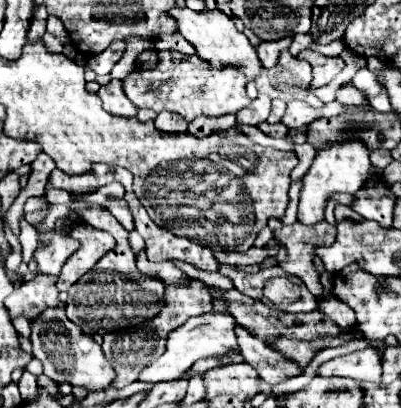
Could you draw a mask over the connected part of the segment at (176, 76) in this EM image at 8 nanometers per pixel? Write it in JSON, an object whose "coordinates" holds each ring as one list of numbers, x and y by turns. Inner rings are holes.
{"coordinates":[[159,51,157,65,153,69,135,69,123,79,123,91,137,107,147,107,153,111,171,111,181,115,185,121,193,121,199,115,219,117,237,113,251,103,245,91,247,77,239,69,213,69,207,61,193,57,181,57,179,53,169,53,163,57]]}

